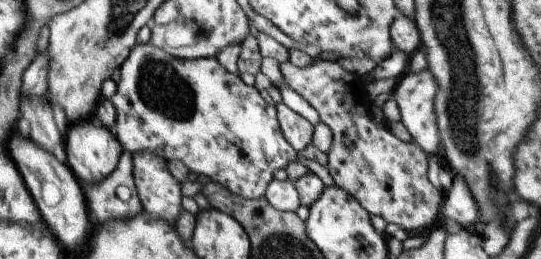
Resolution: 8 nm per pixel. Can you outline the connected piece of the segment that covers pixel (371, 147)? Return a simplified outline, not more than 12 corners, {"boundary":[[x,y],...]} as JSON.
{"boundary":[[278,67],[331,132],[333,184],[401,234],[438,222],[426,153],[368,116],[353,72]]}

